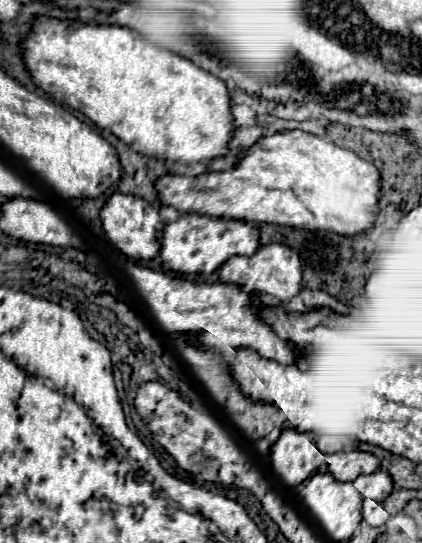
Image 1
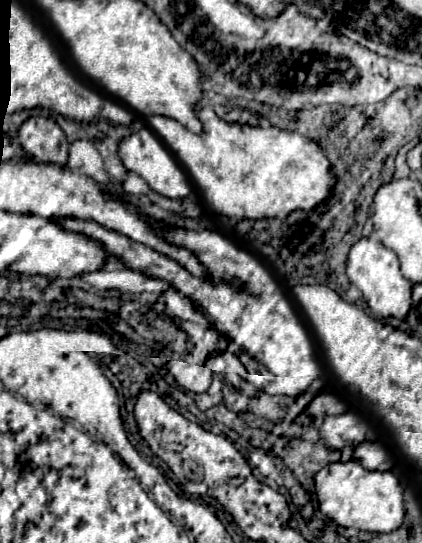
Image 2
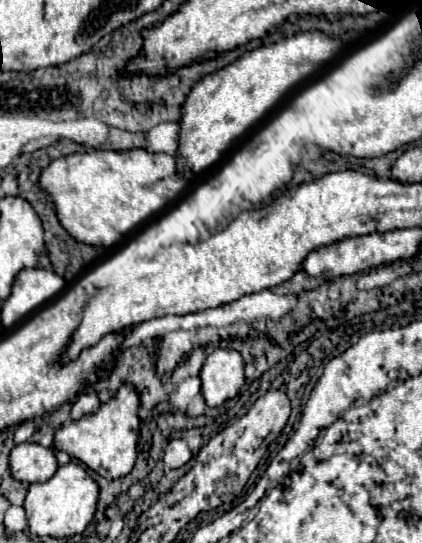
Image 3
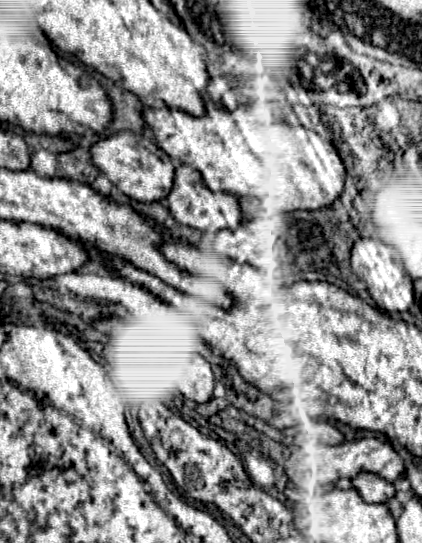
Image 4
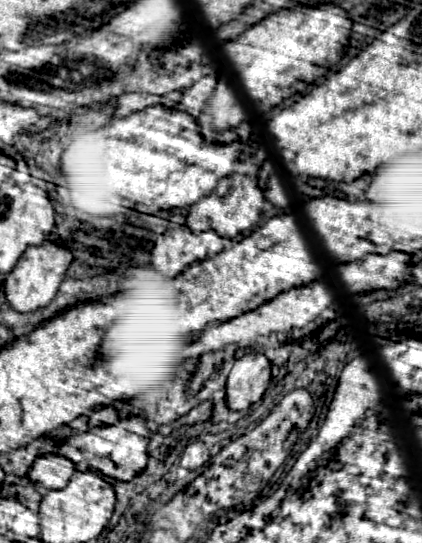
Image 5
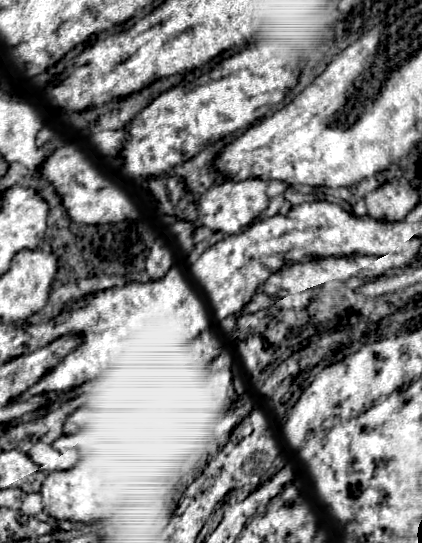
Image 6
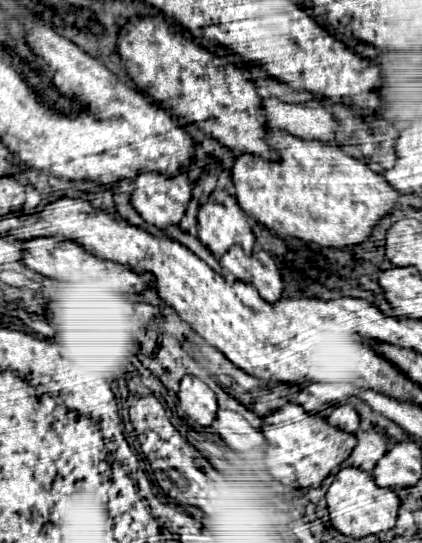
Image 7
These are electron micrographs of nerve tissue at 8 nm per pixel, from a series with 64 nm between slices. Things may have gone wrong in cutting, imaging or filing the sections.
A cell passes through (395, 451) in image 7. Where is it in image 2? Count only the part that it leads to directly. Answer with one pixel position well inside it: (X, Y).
(374, 457)

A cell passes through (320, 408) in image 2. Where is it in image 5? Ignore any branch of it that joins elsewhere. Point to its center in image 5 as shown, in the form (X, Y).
(105, 416)

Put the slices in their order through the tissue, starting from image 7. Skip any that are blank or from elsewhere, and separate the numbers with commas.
7, 6, 3, 5, 1, 4, 2

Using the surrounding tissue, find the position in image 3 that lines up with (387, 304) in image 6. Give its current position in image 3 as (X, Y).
(381, 299)

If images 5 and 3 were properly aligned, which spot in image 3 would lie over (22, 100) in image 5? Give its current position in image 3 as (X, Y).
(16, 116)

